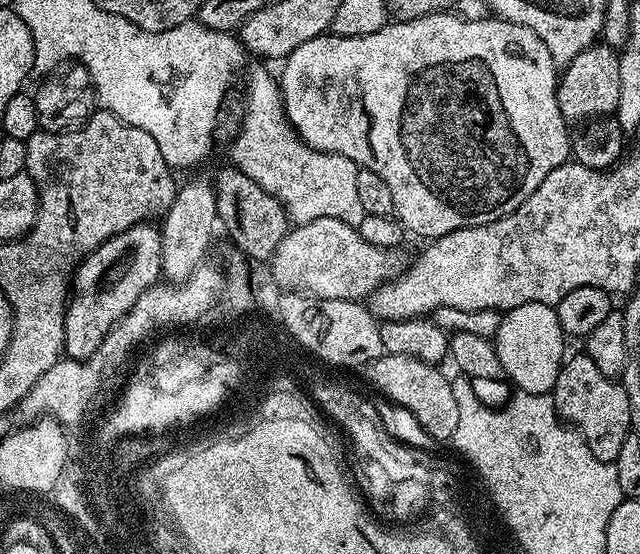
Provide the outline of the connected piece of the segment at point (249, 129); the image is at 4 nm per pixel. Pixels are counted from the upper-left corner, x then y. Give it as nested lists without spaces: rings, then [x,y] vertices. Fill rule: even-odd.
[[[263,68],[253,69],[247,80],[247,113],[244,114],[243,125],[235,136],[230,163],[239,168],[241,174],[249,174],[249,178],[253,178],[253,182],[257,182],[261,190],[269,193],[295,224],[313,222],[313,218],[341,218],[341,222],[357,226],[364,218],[361,197],[357,195],[359,165],[341,154],[318,152],[304,140],[300,140],[283,110],[283,96],[279,93],[278,79],[274,75],[270,76]]]

